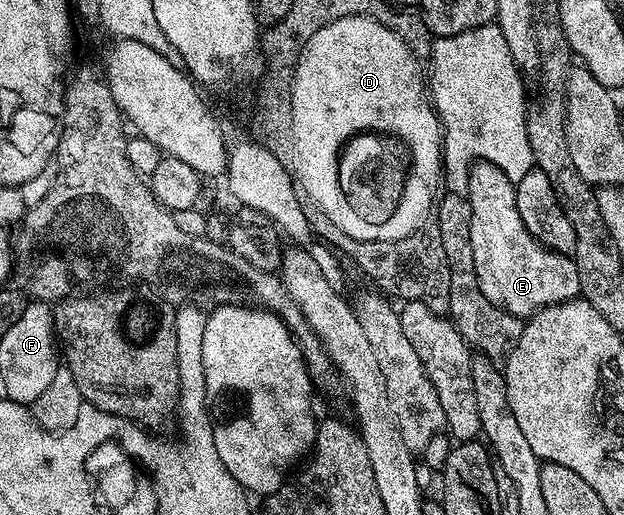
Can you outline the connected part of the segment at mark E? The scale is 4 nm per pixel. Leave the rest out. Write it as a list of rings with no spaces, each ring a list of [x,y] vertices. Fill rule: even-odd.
[[[477,162],[468,172],[466,198],[472,210],[472,216],[470,217],[470,249],[474,249],[474,273],[478,277],[478,285],[482,289],[486,301],[490,301],[496,307],[501,307],[503,311],[509,311],[511,315],[531,317],[544,307],[549,307],[555,303],[565,303],[580,295],[580,278],[578,277],[578,265],[576,264],[575,258],[573,258],[572,255],[560,255],[557,251],[550,251],[548,248],[543,247],[541,243],[528,232],[526,225],[522,225],[522,217],[518,217],[518,205],[516,204],[516,184],[513,180],[506,177],[506,173],[502,173],[493,163]]]

